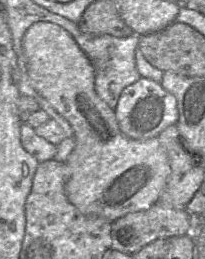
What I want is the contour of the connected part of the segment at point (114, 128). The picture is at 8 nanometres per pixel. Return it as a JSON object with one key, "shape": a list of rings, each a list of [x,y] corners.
{"shape":[[[37,22],[25,32],[22,46],[33,86],[70,123],[74,131],[75,146],[65,161],[71,171],[65,185],[70,203],[85,215],[102,217],[111,222],[128,213],[144,210],[159,203],[170,174],[170,165],[164,149],[157,137],[135,140],[121,132],[115,110],[95,92],[94,67],[91,61],[70,33],[57,24]]]}

